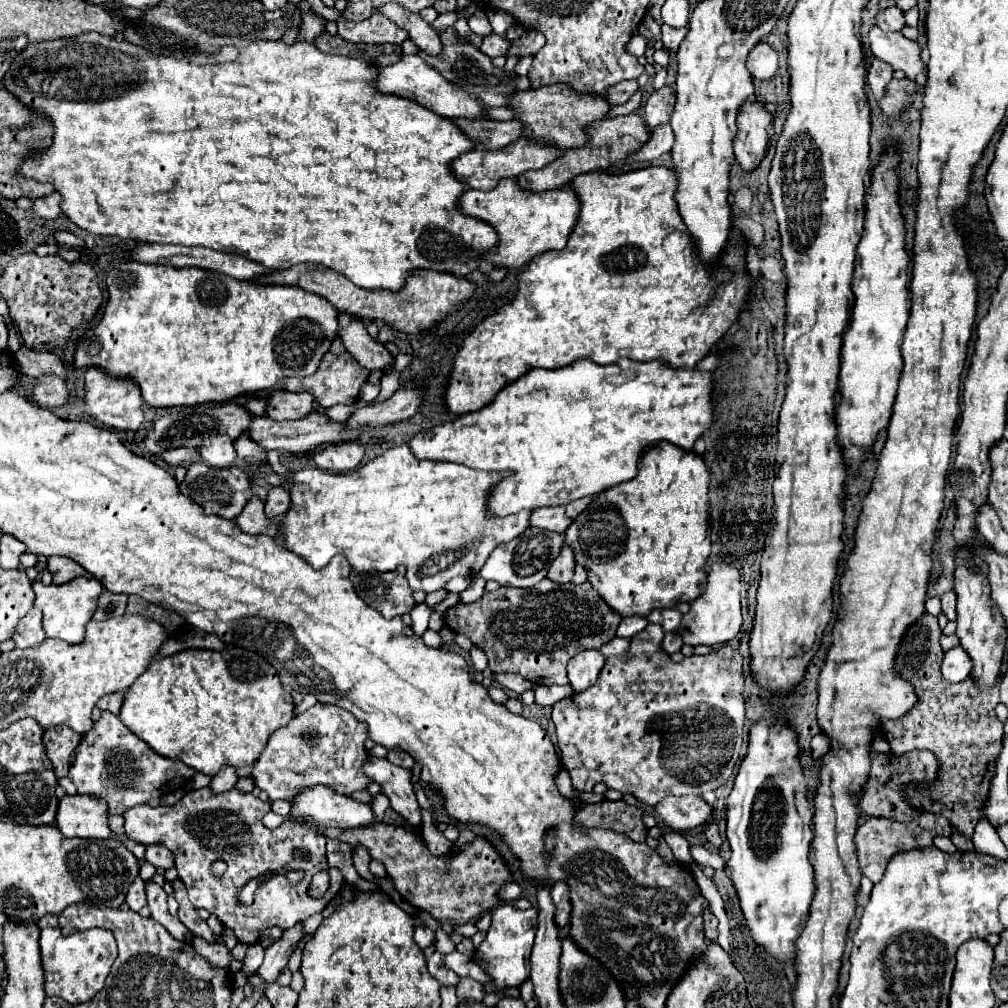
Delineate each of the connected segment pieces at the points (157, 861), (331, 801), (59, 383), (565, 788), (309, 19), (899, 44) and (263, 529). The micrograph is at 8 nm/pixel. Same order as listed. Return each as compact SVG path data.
M148 846L146 848L146 860L162 870L168 870L174 866L174 854L170 850L166 850L164 846Z
M326 786L302 790L298 798L292 800L290 814L304 814L320 826L336 826L336 828L372 826L376 822L370 804L358 802L350 796L336 794Z
M42 376L36 380L38 380L38 386L34 388L36 404L46 408L56 408L56 406L66 406L70 402L70 390L62 378Z
M562 770L562 772L558 774L556 782L558 782L558 788L560 788L560 792L562 792L562 794L566 794L566 798L574 798L574 796L576 796L576 790L574 790L574 786L570 784L570 778L568 778L566 770Z
M306 1L298 3L297 6L301 14L304 14L304 22L302 22L302 30L300 30L298 36L296 36L296 42L310 42L310 40L314 40L318 34L324 32L324 22L326 22L326 20L320 18L320 16L316 16L316 13L313 13L311 6Z
M872 26L868 32L868 42L874 58L888 62L894 70L902 70L906 78L914 80L920 72L926 72L918 44L904 38L900 32L882 32Z
M254 496L252 502L248 502L248 506L244 508L244 514L240 514L240 518L236 520L236 524L240 526L240 530L248 532L248 534L266 534L266 536L278 536L278 524L270 518L266 518L264 514L264 502Z

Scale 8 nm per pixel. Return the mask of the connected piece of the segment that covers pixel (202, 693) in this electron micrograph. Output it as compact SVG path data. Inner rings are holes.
M226 648L224 652L214 650L182 650L174 656L154 660L150 668L136 678L124 696L120 720L142 738L156 754L172 760L180 760L186 766L214 776L222 766L248 766L254 764L268 738L294 718L294 700L284 690L276 668L246 648Z

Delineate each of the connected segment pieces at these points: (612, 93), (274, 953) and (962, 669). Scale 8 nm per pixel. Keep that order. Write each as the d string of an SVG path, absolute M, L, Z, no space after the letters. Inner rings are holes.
M624 80L624 82L618 82L616 86L608 88L604 92L604 96L608 98L610 104L624 104L626 100L630 100L630 96L638 90L638 82L636 80Z
M298 922L296 926L284 930L282 938L276 940L264 956L264 964L258 968L258 974L266 980L266 982L276 982L276 978L280 976L280 972L286 968L288 958L292 956L292 952L298 948L300 940L304 938L304 926L302 922Z
M956 646L948 652L944 652L942 676L948 682L962 682L970 672L972 672L972 660L968 658L968 654L962 646Z

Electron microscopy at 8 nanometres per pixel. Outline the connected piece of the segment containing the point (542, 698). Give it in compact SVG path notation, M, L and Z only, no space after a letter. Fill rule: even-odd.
M566 684L566 686L538 686L534 690L534 702L538 706L554 706L560 698L566 698L572 694L572 688Z

